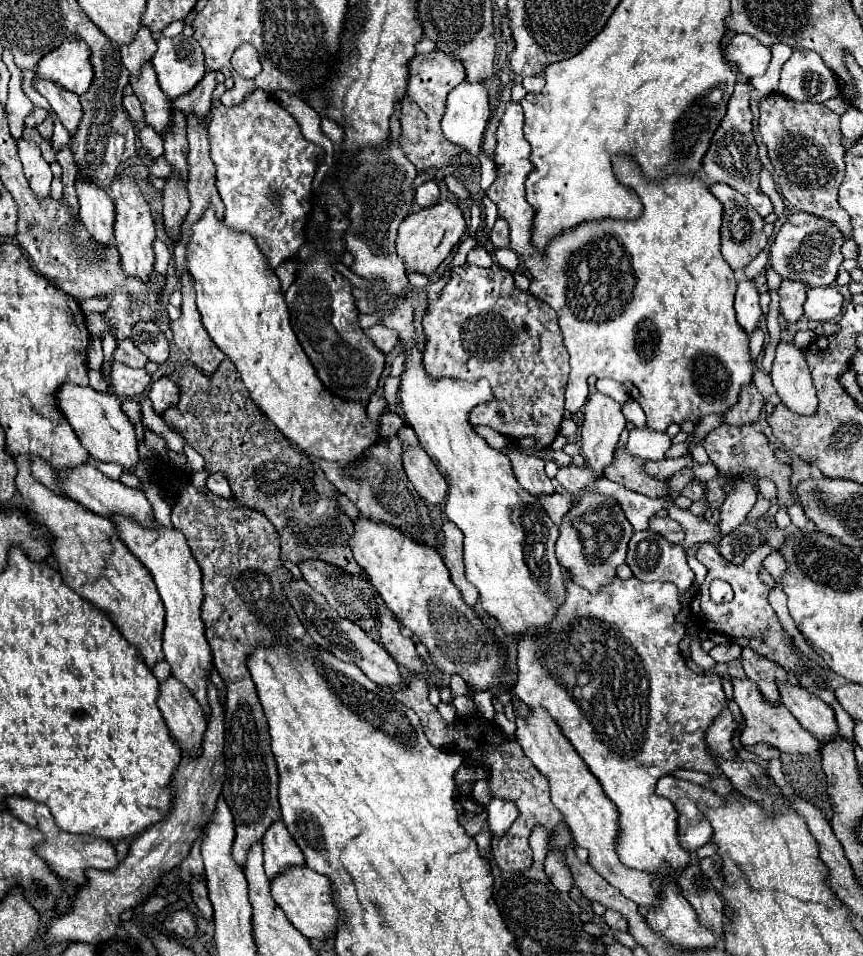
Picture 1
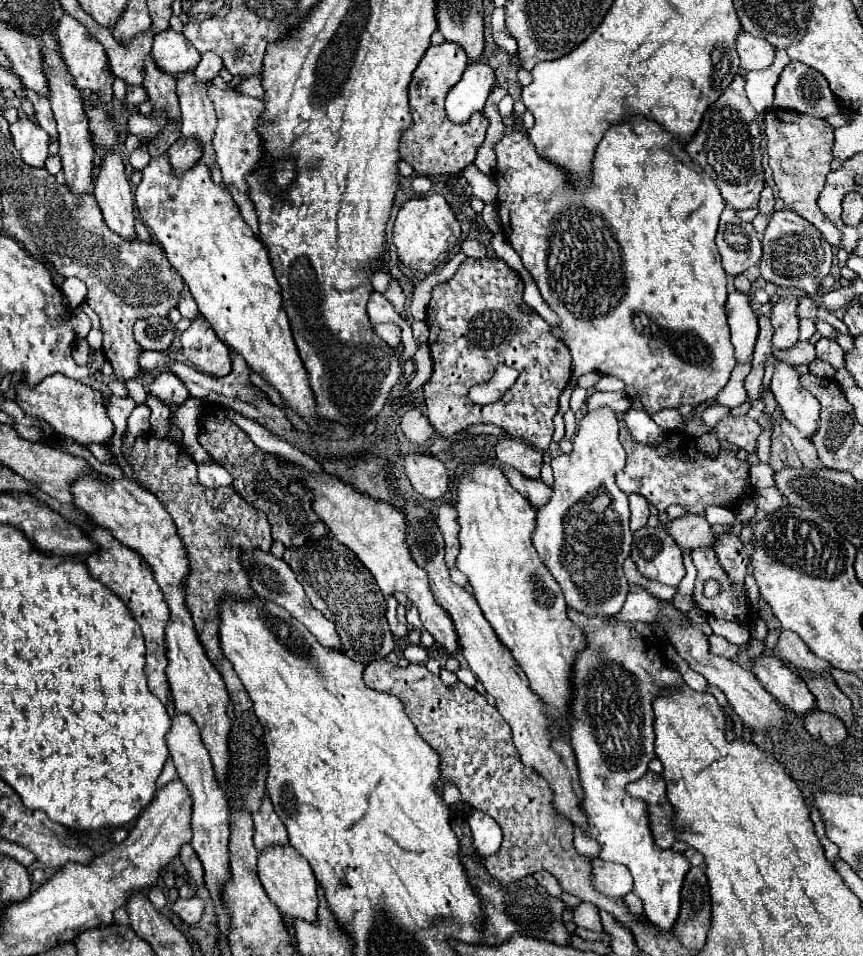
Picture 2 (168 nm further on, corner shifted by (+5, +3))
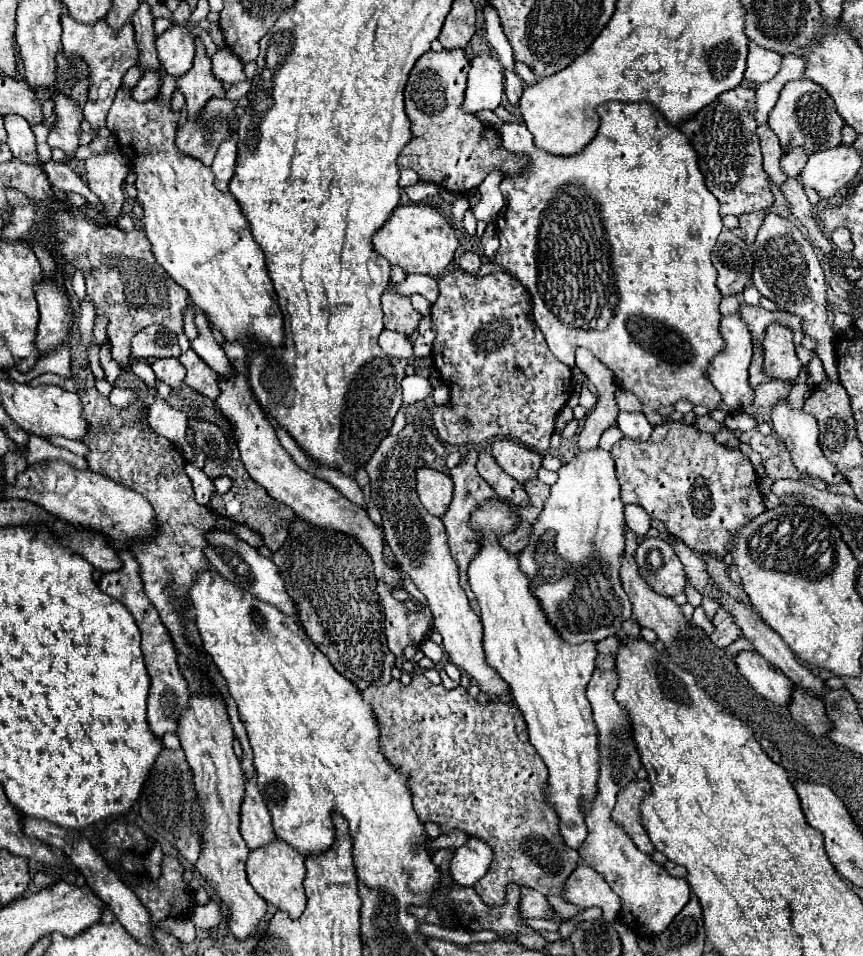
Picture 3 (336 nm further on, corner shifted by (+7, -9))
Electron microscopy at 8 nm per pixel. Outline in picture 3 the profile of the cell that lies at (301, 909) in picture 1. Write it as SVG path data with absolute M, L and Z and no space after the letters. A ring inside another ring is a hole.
M276 840L264 848L258 848L250 852L250 858L246 862L246 874L248 882L252 888L272 906L278 910L284 910L292 916L292 920L298 920L306 908L306 894L304 894L304 876L306 876L306 866L304 866L304 856L296 852L292 846L288 846L282 840Z

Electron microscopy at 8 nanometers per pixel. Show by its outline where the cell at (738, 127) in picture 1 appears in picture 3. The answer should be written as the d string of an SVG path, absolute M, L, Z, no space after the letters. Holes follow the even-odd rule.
M738 86L720 94L694 118L680 124L680 130L686 134L686 138L690 138L698 154L698 166L706 178L708 190L720 200L722 216L742 216L748 212L764 210L774 202L768 174L762 168L762 152L756 134L758 124L754 120L754 110L754 90Z

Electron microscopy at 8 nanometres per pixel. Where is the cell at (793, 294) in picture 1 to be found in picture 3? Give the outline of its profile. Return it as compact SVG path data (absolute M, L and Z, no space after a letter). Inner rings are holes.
M770 324L764 338L764 372L772 378L792 380L800 374L802 364L796 356L792 330L782 324Z

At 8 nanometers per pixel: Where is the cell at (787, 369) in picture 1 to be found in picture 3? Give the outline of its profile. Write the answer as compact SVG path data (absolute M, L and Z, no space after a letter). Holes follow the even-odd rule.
M780 400L772 410L772 426L774 426L776 434L780 436L780 440L786 444L798 472L816 476L822 482L830 482L830 484L844 480L844 476L826 460L826 456L822 454L822 450L818 446L818 424L816 424L814 416L808 416L802 408L792 408L788 400Z

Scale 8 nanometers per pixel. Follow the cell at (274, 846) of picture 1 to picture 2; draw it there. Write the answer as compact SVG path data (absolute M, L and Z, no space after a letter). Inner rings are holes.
M268 796L262 798L260 810L252 818L254 818L254 846L258 850L264 850L266 846L274 846L274 844L288 844L286 826L274 812Z

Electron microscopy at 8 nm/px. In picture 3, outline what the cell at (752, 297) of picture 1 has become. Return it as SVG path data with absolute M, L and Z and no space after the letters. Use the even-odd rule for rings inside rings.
M740 314L722 316L720 334L726 340L726 348L724 348L722 354L714 356L714 360L708 368L708 378L712 380L712 384L716 386L716 390L722 394L724 402L732 410L742 410L742 408L748 408L754 400L754 390L748 384L748 366L750 366L750 360L752 360L752 336L750 336L744 320L740 320Z

